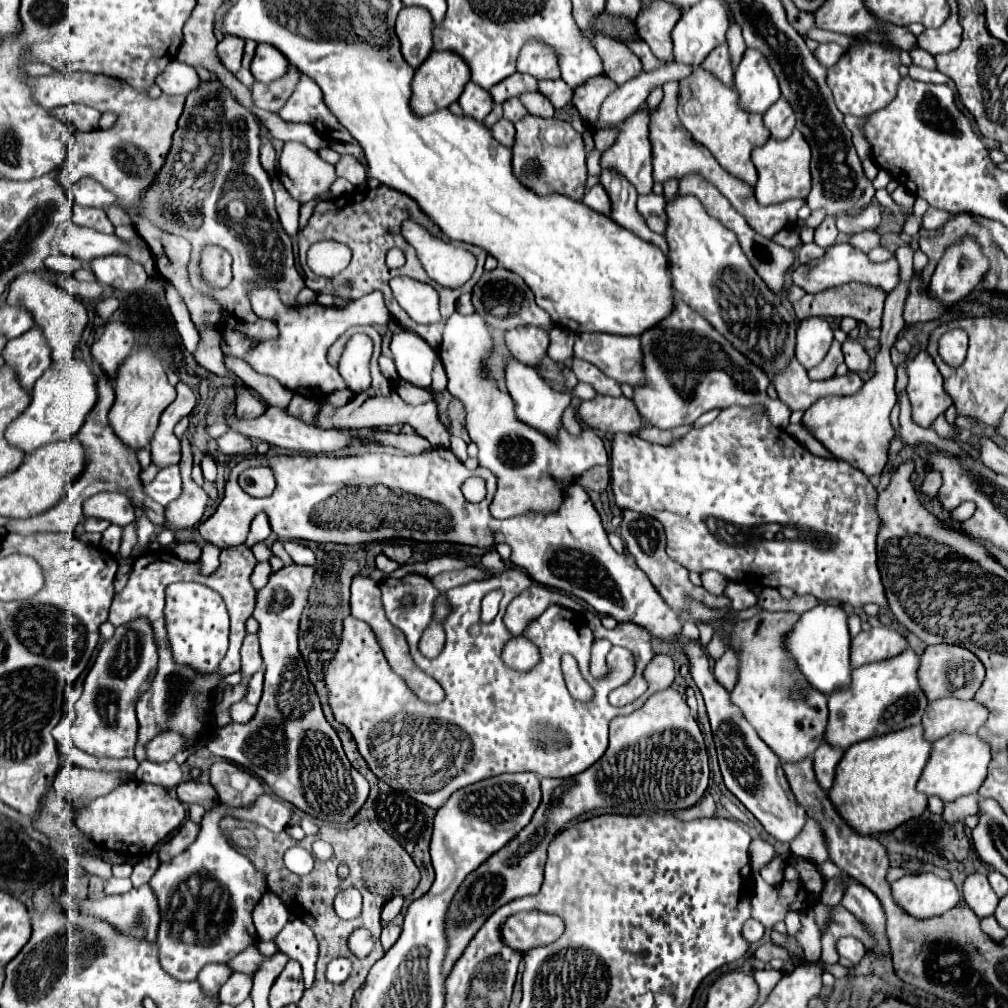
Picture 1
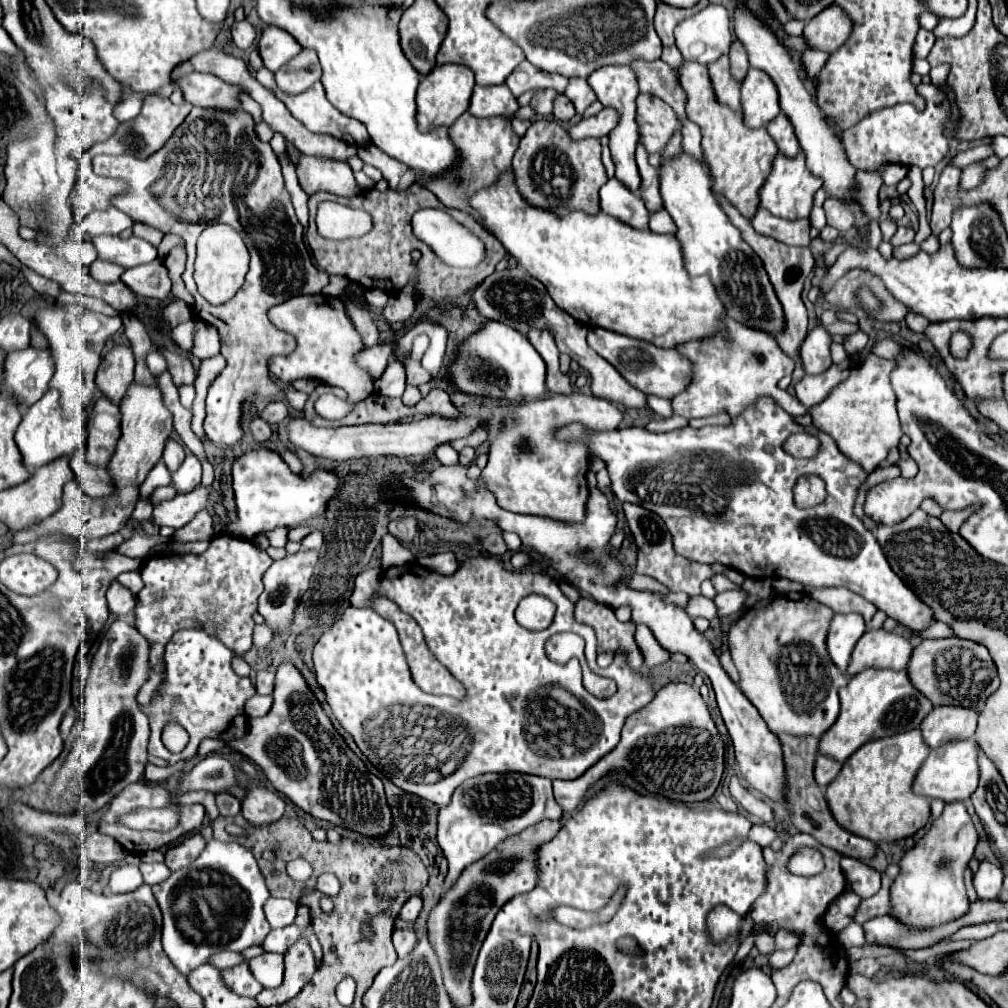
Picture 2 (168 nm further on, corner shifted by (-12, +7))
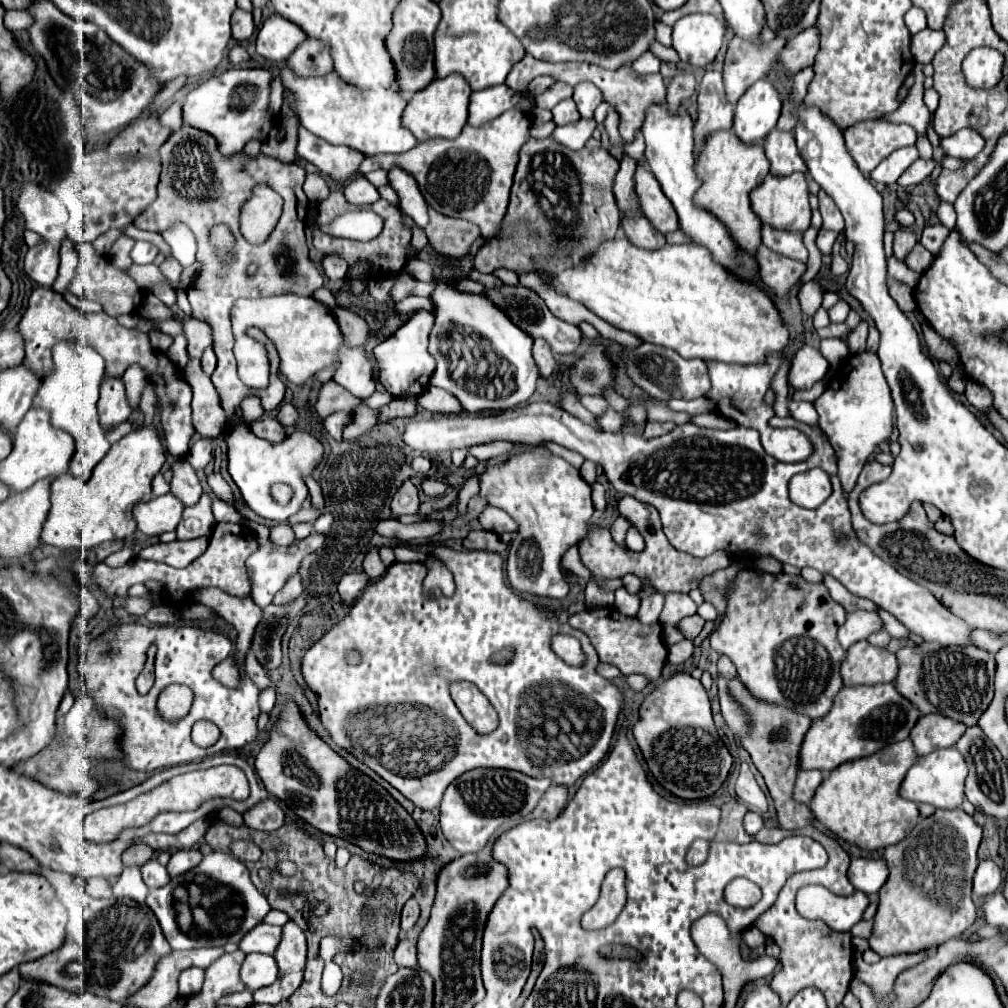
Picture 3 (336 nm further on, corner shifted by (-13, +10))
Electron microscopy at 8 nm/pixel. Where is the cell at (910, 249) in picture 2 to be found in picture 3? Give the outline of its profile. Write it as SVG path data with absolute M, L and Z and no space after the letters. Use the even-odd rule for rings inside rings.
M917 244L917 246L913 248L913 252L907 256L905 264L907 264L909 268L913 268L915 272L923 274L923 272L933 264L933 254L931 254L931 252L927 252L921 244Z

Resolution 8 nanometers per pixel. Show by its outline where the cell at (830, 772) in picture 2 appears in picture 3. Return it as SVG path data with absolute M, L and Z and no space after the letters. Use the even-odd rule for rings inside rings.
M807 770L807 772L801 772L797 774L797 782L795 782L795 790L793 790L793 800L795 802L801 802L801 804L807 804L815 790L819 788L823 780L823 774L819 770Z

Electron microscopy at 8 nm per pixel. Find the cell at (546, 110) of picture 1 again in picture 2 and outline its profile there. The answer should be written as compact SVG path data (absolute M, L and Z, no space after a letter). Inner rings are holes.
M556 95L556 99L554 99L554 119L558 119L558 121L568 121L568 119L572 119L574 117L574 107L572 107L572 103L568 101L568 97L566 95Z

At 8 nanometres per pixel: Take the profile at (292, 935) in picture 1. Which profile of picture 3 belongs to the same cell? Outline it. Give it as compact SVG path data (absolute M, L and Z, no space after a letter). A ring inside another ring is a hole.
M261 922L257 924L257 928L253 928L249 934L243 936L243 940L239 942L239 950L243 950L245 954L251 954L251 952L273 954L277 950L279 938L281 938L279 926L269 926Z

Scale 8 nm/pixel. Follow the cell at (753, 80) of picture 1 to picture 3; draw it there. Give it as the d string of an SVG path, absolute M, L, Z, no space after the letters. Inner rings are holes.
M757 80L737 102L735 106L735 120L733 120L733 132L737 136L741 136L743 144L757 144L761 140L765 140L765 136L775 128L777 118L781 114L781 94L765 80Z

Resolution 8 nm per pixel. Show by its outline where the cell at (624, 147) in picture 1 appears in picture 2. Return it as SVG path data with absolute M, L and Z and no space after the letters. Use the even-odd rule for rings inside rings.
M638 141L636 147L636 163L640 169L642 185L640 185L640 197L646 203L648 211L662 209L662 197L660 197L660 173L648 163L648 151L644 149L644 143Z

